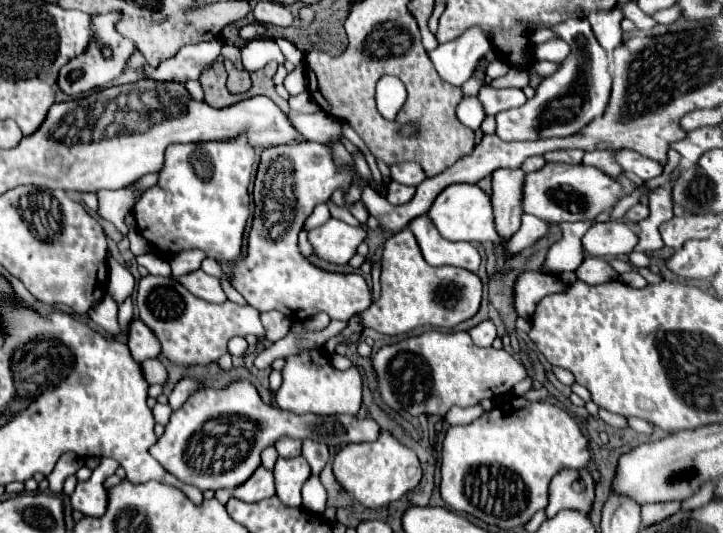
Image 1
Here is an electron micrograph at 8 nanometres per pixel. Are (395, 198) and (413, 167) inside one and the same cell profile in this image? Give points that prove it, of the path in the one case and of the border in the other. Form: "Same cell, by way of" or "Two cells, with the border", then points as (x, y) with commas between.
Two cells, with the border (391, 180), (395, 180), (395, 182), (399, 182), (399, 184), (416, 187)

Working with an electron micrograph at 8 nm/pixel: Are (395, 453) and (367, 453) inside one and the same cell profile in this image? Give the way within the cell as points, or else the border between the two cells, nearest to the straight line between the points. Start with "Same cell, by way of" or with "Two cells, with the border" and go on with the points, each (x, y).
Same cell, by way of (381, 456)

